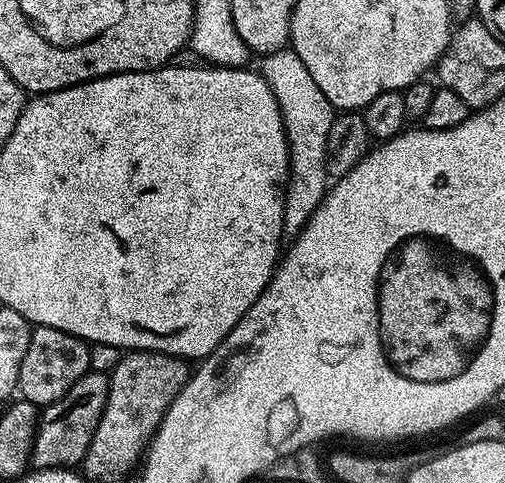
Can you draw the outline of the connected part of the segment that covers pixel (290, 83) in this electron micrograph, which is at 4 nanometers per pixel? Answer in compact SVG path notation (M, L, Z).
M291 48L267 53L260 65L262 76L276 95L282 121L285 124L286 141L289 142L290 171L286 185L283 237L293 240L302 232L308 218L314 213L328 191L326 152L328 133L332 128L336 110L321 93L312 74Z

